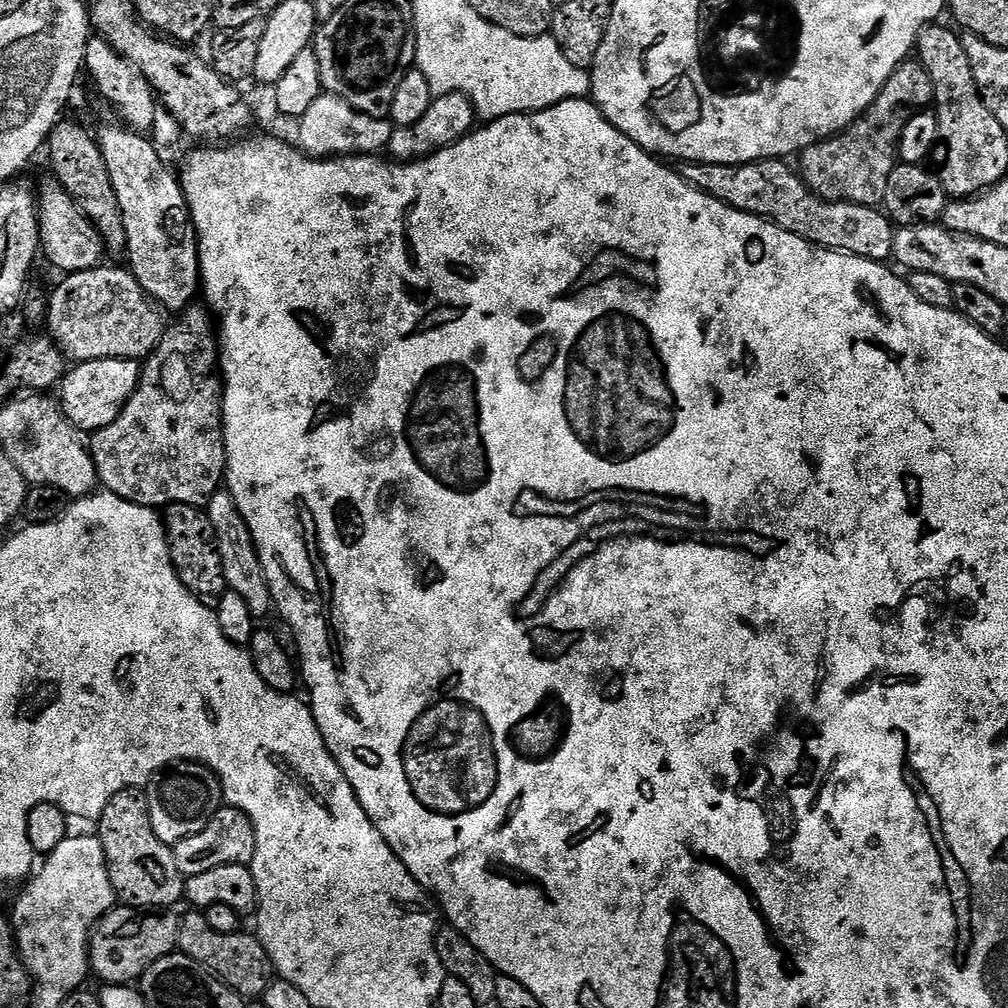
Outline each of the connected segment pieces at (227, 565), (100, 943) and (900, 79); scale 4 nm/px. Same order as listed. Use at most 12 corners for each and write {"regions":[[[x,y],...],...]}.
{"regions":[[[227,490],[208,501],[228,591],[254,618],[274,605],[250,530]],[[113,907],[92,930],[88,963],[131,985],[173,955],[180,916]],[[901,64],[848,129],[799,153],[823,200],[883,201],[924,66]]]}

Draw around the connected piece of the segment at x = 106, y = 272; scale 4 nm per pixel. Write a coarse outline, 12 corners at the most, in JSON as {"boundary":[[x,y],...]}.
{"boundary":[[127,267],[70,272],[46,300],[72,362],[143,361],[165,317]]}

